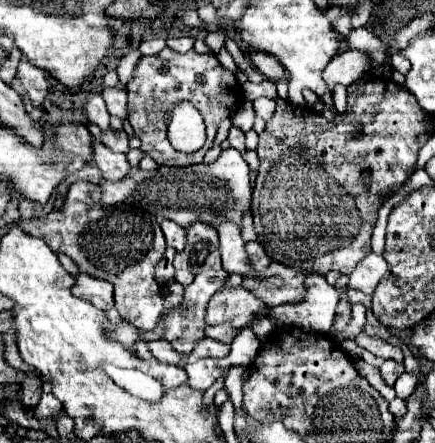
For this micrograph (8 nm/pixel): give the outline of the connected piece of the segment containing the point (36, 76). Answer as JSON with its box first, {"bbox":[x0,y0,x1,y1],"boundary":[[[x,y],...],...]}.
{"bbox":[17,59,47,107],"boundary":[[[21,59],[19,69],[17,69],[17,79],[23,83],[23,87],[27,89],[29,101],[33,107],[39,107],[47,95],[47,79],[45,79],[45,71],[41,71],[39,67],[31,65],[27,59]]]}

